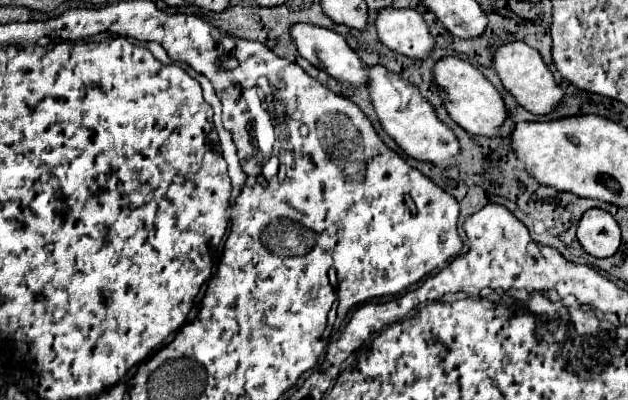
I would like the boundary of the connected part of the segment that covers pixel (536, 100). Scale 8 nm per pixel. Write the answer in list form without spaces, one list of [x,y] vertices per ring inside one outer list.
[[[515,41],[515,43],[507,43],[507,45],[499,47],[495,53],[495,59],[493,59],[493,67],[495,67],[497,75],[501,77],[503,85],[511,91],[511,95],[527,111],[531,111],[535,115],[547,115],[547,113],[555,111],[561,105],[561,101],[565,99],[565,89],[561,85],[557,85],[553,73],[541,59],[541,53],[523,41]]]

